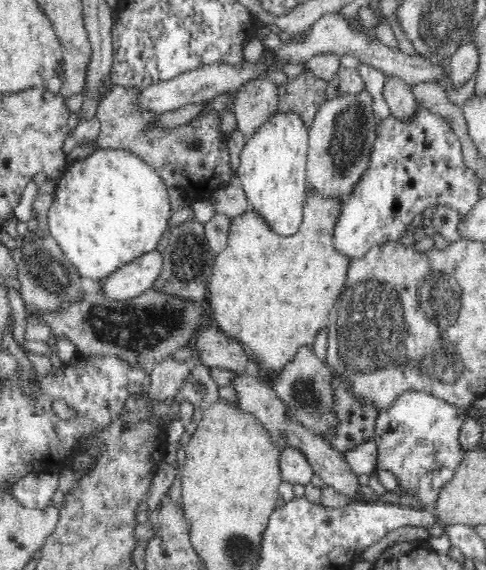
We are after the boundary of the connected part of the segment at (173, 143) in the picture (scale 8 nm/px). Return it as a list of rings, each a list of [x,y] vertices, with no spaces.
[[[113,84],[105,93],[105,96],[99,101],[95,116],[100,121],[101,131],[96,142],[99,148],[104,149],[122,149],[139,155],[162,177],[166,187],[184,187],[184,197],[188,202],[194,202],[209,197],[217,191],[218,188],[236,183],[236,176],[233,178],[230,172],[230,150],[228,150],[227,141],[222,139],[223,133],[220,129],[221,120],[216,112],[203,113],[186,123],[172,130],[164,128],[150,128],[151,124],[158,121],[160,112],[144,108],[140,104],[141,90],[137,86],[122,86]]]

